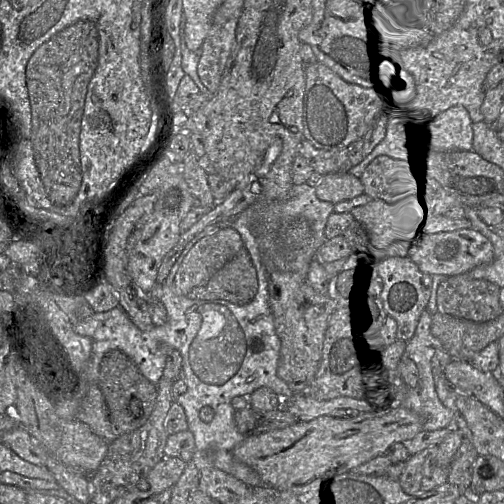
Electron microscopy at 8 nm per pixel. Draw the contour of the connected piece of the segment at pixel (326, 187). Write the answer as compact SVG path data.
M350 173L323 176L315 188L319 200L333 205L364 195L361 180Z

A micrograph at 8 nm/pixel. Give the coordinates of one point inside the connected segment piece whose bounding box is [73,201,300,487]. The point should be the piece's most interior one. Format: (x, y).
(227, 350)

